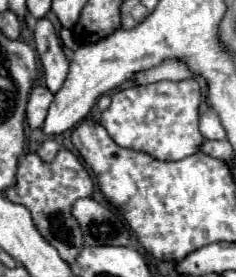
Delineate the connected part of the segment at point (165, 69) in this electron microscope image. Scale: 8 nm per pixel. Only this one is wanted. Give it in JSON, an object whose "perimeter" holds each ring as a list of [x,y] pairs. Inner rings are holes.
{"perimeter":[[[162,61],[162,65],[148,69],[146,73],[138,73],[138,77],[134,77],[134,83],[138,85],[148,85],[148,83],[156,83],[156,81],[182,81],[182,79],[190,79],[194,77],[194,73],[190,73],[190,69],[186,69],[186,65],[182,65],[182,61]]]}

